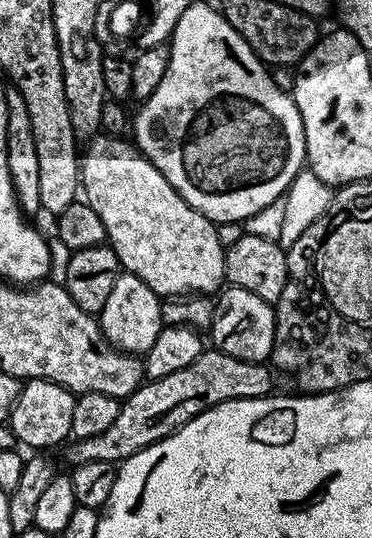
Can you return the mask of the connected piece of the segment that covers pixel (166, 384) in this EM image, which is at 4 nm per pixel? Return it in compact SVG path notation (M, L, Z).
M216 349L202 350L201 355L195 357L195 361L191 361L191 365L187 365L187 369L179 369L167 377L142 382L141 386L134 389L123 400L119 409L119 417L115 417L114 423L103 434L99 437L73 439L64 448L65 455L70 459L70 464L73 467L87 465L87 461L107 461L114 465L120 465L125 462L127 457L139 453L144 447L149 447L160 439L167 438L168 435L174 435L183 425L187 425L187 421L191 421L199 413L211 409L223 401L261 399L264 395L270 394L274 387L273 379L269 376L268 370L270 371L270 368L265 363L252 363L251 361L243 361L239 357L227 357L227 353Z

